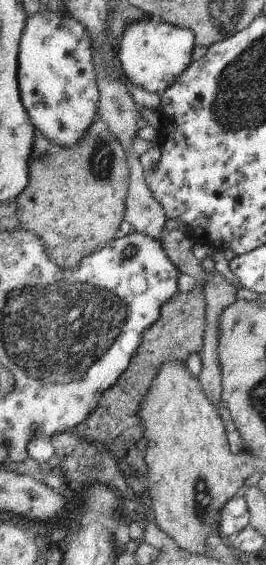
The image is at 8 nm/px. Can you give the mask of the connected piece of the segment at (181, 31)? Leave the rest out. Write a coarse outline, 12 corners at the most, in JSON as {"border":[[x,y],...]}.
{"border":[[150,18],[117,43],[132,84],[164,93],[193,64],[197,33]]}

